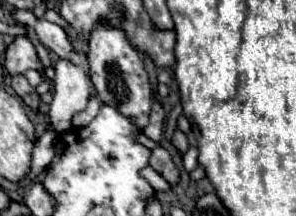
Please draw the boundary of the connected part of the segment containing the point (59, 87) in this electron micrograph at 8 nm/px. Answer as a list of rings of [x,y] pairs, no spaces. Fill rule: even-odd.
[[[63,58],[55,62],[53,102],[49,106],[49,118],[57,134],[65,134],[73,128],[71,118],[73,114],[85,110],[91,88],[93,84],[83,66],[77,66]]]

